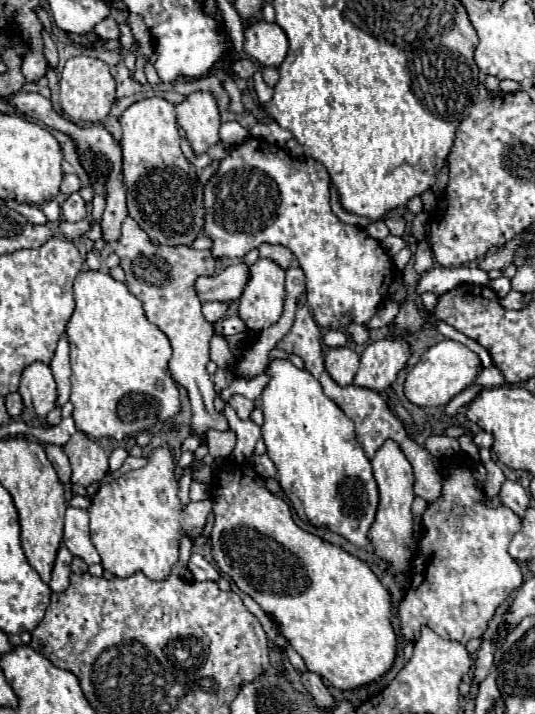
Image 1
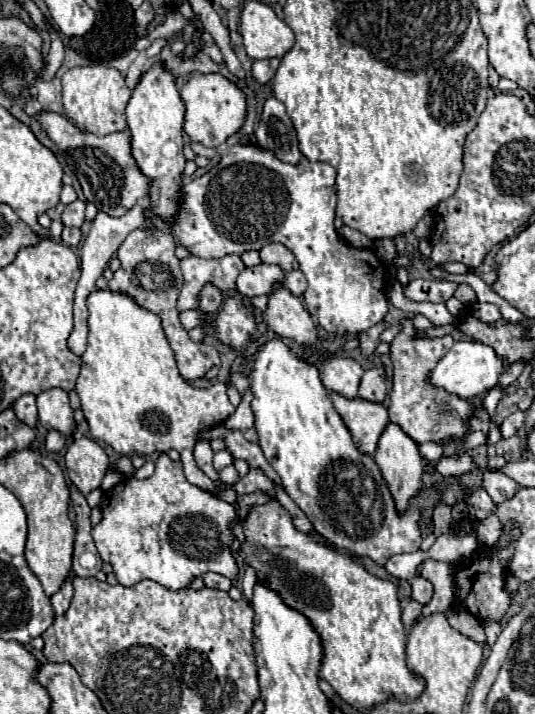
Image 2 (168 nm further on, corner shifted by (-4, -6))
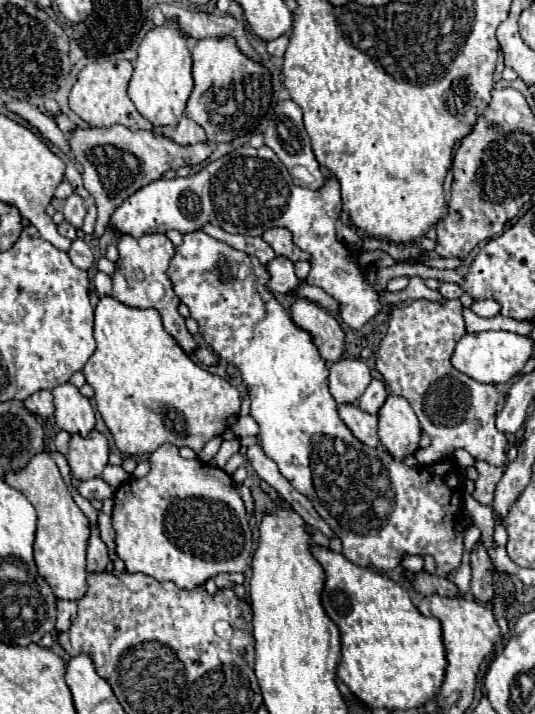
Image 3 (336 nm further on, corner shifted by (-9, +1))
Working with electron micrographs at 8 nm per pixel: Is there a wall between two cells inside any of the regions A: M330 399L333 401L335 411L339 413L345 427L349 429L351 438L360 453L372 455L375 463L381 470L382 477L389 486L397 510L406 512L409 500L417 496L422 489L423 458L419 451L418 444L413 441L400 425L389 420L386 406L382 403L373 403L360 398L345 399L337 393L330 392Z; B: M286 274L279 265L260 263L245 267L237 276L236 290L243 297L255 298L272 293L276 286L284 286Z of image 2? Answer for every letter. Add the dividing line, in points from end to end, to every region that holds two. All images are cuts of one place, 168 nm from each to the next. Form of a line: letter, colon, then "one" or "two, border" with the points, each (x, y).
A: two, border (389, 420), (380, 433), (372, 455)
B: one

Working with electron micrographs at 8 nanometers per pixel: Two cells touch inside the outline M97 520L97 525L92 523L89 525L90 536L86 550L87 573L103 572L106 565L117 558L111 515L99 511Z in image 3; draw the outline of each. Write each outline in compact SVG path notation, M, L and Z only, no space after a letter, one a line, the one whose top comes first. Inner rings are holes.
M99 511L97 520L97 527L99 528L100 537L102 537L102 540L106 543L106 547L108 547L109 551L109 556L111 560L114 561L117 556L115 554L115 533L112 527L111 515Z
M90 524L90 536L87 540L86 568L87 573L103 572L106 565L111 561L108 547L100 537L99 528L96 524Z

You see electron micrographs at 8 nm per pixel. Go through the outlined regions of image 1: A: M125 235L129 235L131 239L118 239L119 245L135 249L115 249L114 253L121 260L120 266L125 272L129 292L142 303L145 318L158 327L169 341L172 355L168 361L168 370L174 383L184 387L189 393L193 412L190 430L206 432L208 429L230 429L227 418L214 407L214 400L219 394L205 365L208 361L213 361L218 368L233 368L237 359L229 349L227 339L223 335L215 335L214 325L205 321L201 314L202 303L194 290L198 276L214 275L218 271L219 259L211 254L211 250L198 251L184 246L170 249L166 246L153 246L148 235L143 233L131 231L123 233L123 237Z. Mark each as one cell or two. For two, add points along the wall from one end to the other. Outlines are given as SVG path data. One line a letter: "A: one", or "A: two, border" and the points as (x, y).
A: two, border (214, 333), (209, 339), (210, 360)

